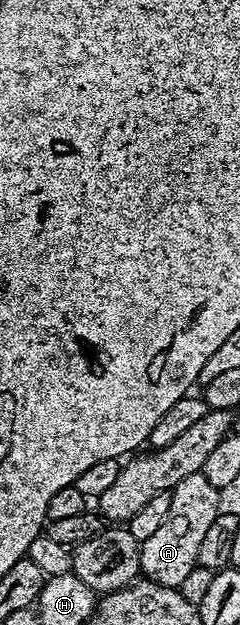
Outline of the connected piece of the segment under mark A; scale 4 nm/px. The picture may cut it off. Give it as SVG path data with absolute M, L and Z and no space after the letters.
M195 472L190 474L190 478L182 478L171 493L170 514L166 514L166 522L162 522L162 527L140 545L140 570L153 584L179 589L180 584L186 582L186 574L197 567L198 546L202 546L202 537L222 511L222 492L210 484L210 478L206 478L203 472Z

